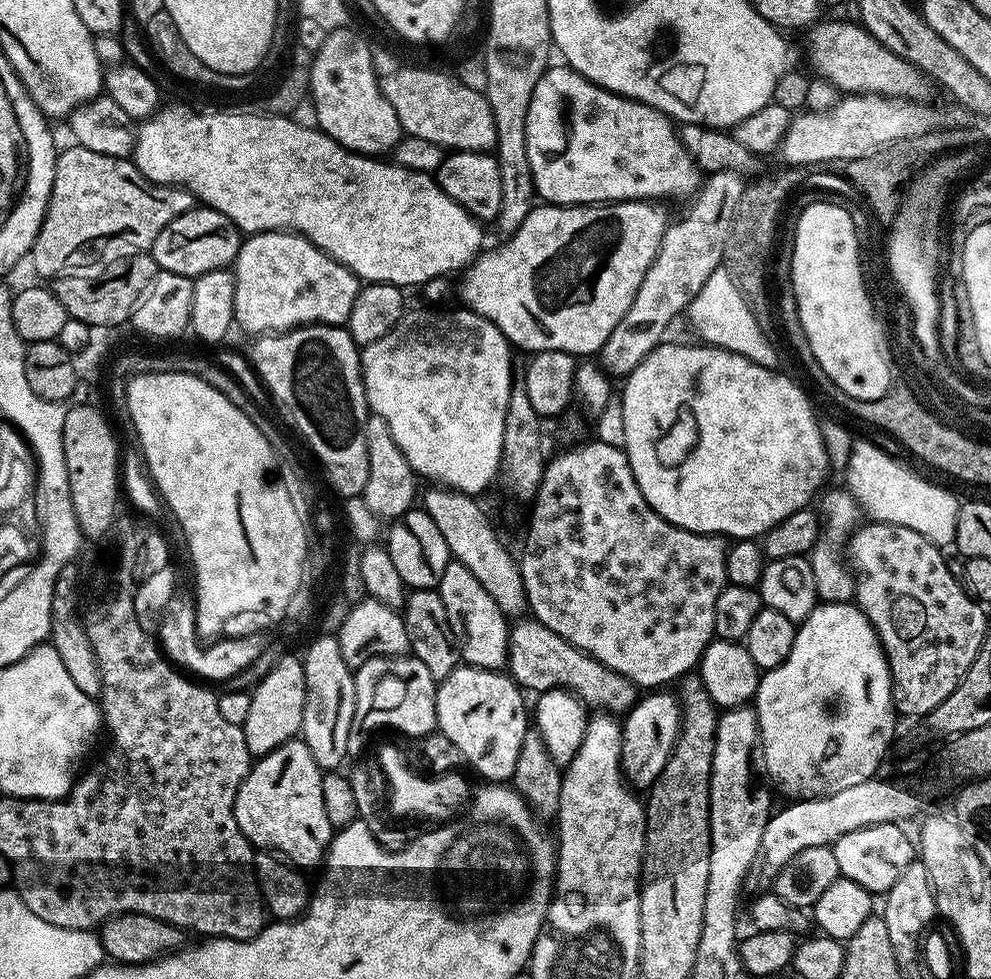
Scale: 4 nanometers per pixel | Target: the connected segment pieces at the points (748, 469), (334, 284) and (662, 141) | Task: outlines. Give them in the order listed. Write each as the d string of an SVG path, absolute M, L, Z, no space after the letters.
M662 342L643 360L634 371L629 372L623 381L622 418L625 419L624 453L628 455L628 465L638 482L638 490L646 498L646 502L661 518L685 528L691 532L719 534L724 538L750 540L763 537L782 518L790 518L798 510L809 507L817 499L818 493L825 487L824 479L830 475L826 446L823 434L820 433L821 421L816 420L816 412L808 401L808 396L788 376L783 376L776 368L758 366L750 362L750 358L742 358L742 354L728 352L724 348L699 346L691 348L688 344L668 344Z
M258 232L240 245L234 265L235 323L255 334L275 334L305 324L347 325L361 281L298 232Z
M549 66L538 78L538 86L534 86L534 94L530 98L530 110L526 114L526 154L530 154L530 170L534 174L534 186L536 195L541 201L550 204L602 204L618 200L646 200L660 202L663 196L691 197L702 183L701 169L697 168L696 160L686 150L686 146L680 141L677 125L669 117L657 108L651 108L637 100L631 100L620 96L617 92L606 90L597 84L591 84L582 74L578 74L567 66Z

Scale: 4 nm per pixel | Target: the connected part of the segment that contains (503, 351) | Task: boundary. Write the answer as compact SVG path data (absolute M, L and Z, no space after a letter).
M420 308L417 312L405 311L404 317L398 321L378 342L370 342L360 348L360 373L364 379L364 393L368 399L371 415L386 418L386 426L390 426L390 434L394 434L394 442L398 442L398 450L410 462L412 471L417 477L424 476L436 486L453 488L455 492L465 492L468 496L479 497L497 479L500 471L500 455L502 454L502 430L506 426L506 406L510 406L510 390L514 373L512 373L513 345L509 344L502 330L494 326L485 316L476 312L459 310L460 312L431 312L428 308Z

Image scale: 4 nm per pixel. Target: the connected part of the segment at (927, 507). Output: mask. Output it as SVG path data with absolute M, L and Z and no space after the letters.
M860 439L853 443L844 476L848 491L871 521L906 526L940 548L953 543L960 500L948 489L924 480L876 445Z

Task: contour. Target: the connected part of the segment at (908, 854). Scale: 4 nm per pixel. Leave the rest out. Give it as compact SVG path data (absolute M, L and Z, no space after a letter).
M874 824L838 838L831 847L841 877L850 882L858 882L858 886L870 893L887 894L890 886L902 878L906 866L913 864L918 856L913 837L911 840L903 830L899 824Z

